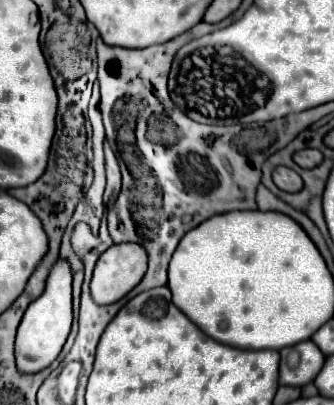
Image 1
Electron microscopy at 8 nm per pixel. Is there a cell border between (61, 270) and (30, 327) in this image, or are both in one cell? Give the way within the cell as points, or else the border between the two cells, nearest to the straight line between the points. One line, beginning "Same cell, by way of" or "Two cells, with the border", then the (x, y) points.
Same cell, by way of (47, 300)

